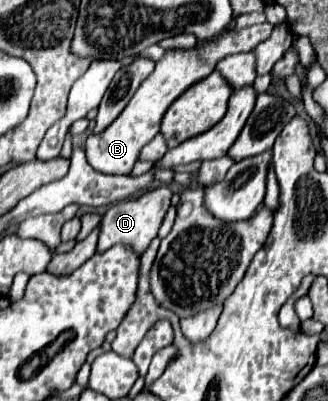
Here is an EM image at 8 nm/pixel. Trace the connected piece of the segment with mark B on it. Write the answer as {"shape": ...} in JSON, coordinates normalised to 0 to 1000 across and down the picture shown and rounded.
{"shape":[[[829,57],[768,62],[738,77],[683,77],[659,97],[646,97],[622,112],[604,112],[579,127],[543,127],[543,132],[512,127],[476,157],[463,192],[451,192],[421,217],[421,227],[409,232],[409,242],[396,247],[384,272],[354,292],[354,302],[341,302],[341,312],[329,312],[329,322],[317,322],[317,332],[274,332],[268,337],[268,347],[262,347],[268,406],[293,426],[323,426],[341,436],[354,436],[366,426],[402,426],[409,406],[421,401],[427,372],[488,327],[488,297],[506,282],[506,272],[524,262],[524,252],[543,247],[579,212],[634,192],[652,177],[652,162],[677,142],[738,132],[738,127],[768,127],[793,102],[805,102],[829,87],[829,72],[835,72]]]}

